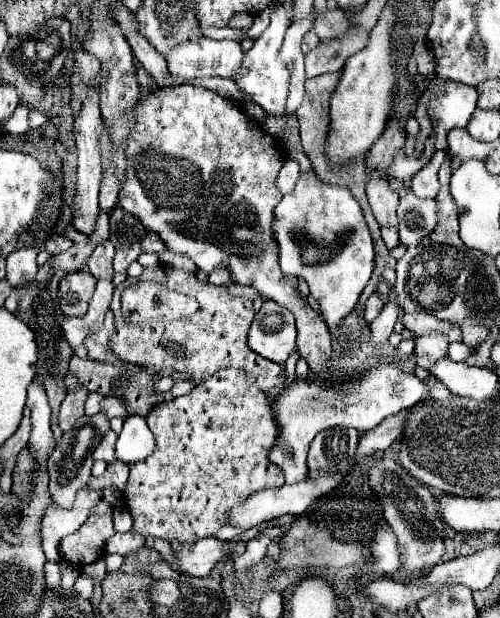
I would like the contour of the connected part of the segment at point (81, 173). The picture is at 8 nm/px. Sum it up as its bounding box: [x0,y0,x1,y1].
[72,91,102,235]

